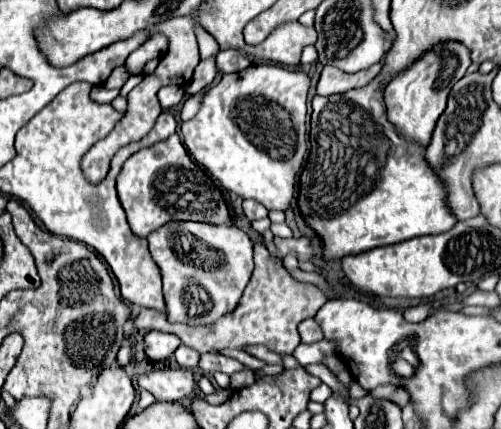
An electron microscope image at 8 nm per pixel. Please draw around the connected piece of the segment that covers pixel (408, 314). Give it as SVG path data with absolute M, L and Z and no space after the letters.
M422 302L422 304L418 304L418 306L406 308L406 310L402 312L402 316L404 316L404 320L408 320L408 322L422 322L422 320L428 316L430 308L432 308L432 302Z

